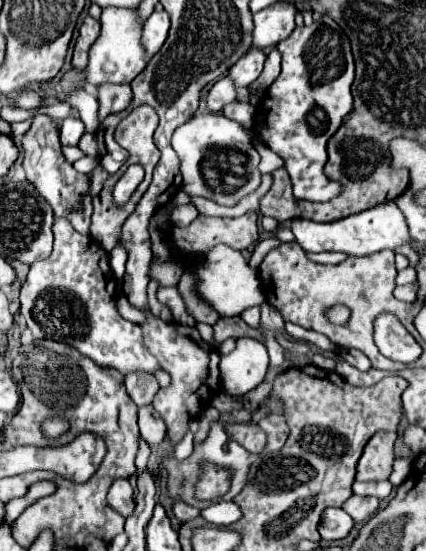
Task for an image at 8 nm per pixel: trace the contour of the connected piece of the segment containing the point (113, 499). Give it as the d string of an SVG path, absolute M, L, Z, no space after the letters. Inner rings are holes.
M124 478L114 480L114 484L110 486L110 492L108 492L108 504L122 516L130 516L134 512L134 506L136 506L134 490L128 480L124 480Z

